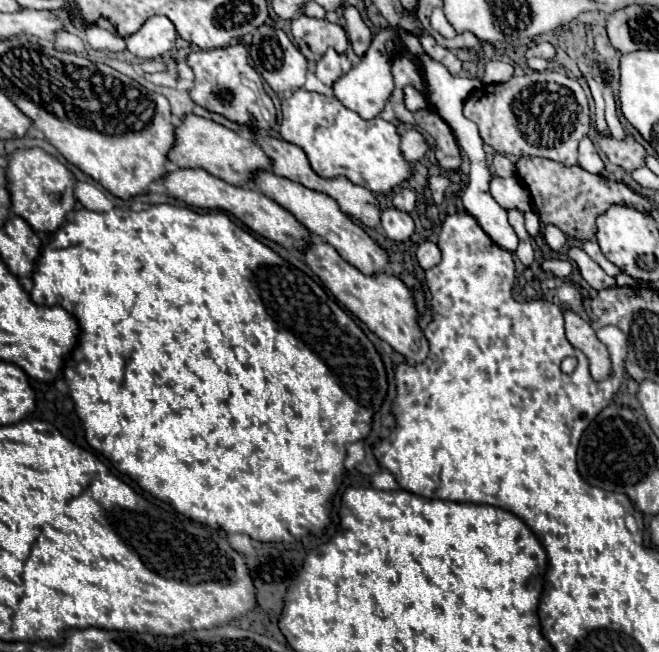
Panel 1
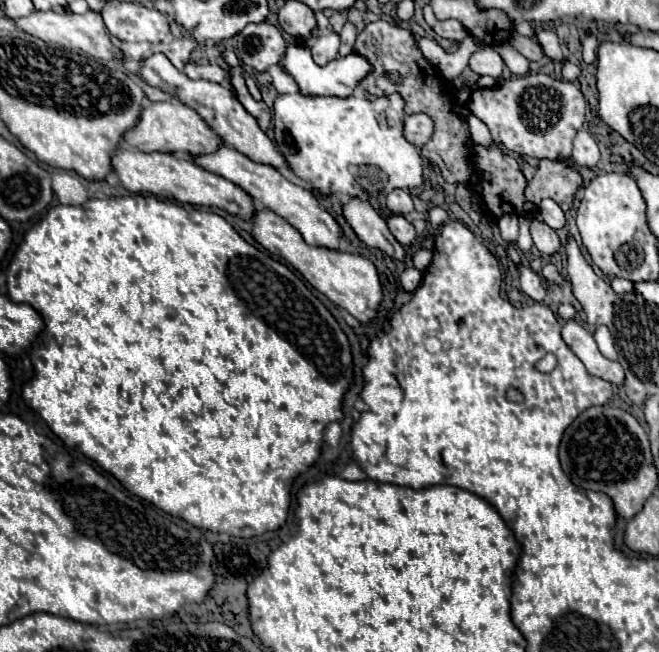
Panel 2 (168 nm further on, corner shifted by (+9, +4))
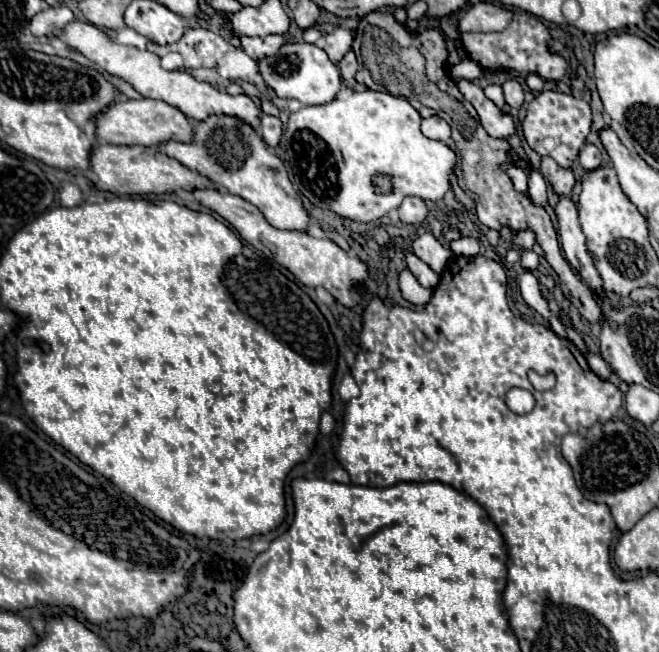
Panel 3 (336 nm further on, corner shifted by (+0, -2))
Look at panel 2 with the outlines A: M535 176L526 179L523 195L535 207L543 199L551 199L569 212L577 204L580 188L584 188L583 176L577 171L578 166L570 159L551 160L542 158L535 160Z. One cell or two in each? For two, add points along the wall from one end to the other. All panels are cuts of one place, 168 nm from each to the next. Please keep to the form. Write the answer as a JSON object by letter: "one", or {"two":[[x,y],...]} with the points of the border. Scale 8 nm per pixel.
{"A":"one"}

